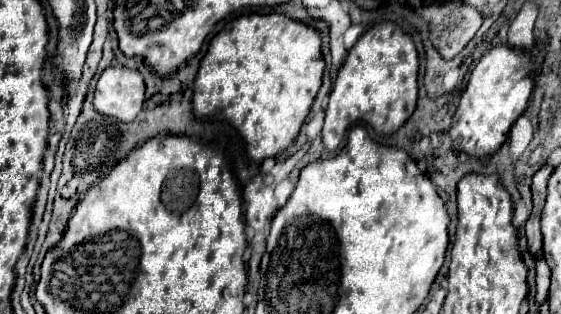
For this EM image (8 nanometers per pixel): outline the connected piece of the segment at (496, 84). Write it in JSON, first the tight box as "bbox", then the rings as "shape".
{"bbox":[450,46,544,158],"shape":[[[498,46],[482,56],[470,76],[466,90],[462,92],[460,104],[452,118],[450,138],[454,152],[482,158],[492,156],[506,142],[512,124],[524,112],[530,100],[542,58],[544,52],[538,52],[536,56],[526,56],[524,52],[510,46]]]}

